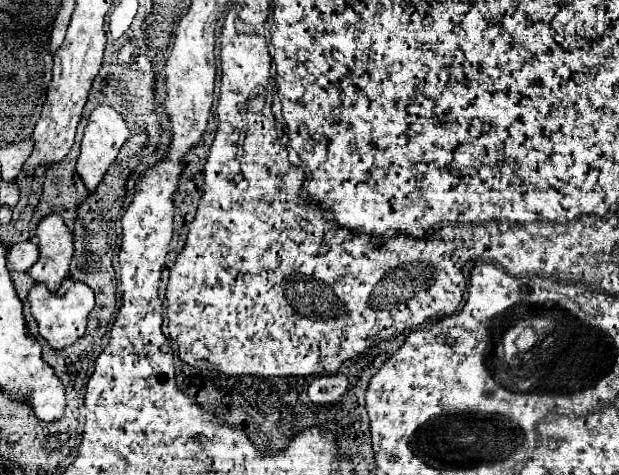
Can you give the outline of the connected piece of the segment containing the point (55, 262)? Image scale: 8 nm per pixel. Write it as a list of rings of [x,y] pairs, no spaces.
[[[49,214],[37,224],[39,260],[29,268],[29,276],[35,282],[47,284],[49,290],[57,290],[61,280],[69,274],[69,262],[73,254],[73,238],[59,214]]]

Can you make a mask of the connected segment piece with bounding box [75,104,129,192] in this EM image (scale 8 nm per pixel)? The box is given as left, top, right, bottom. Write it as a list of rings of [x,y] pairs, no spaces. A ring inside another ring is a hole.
[[[101,104],[91,112],[89,124],[85,128],[85,136],[81,140],[81,154],[79,154],[79,160],[77,160],[77,166],[75,166],[77,174],[81,176],[81,180],[83,180],[83,184],[87,186],[89,192],[93,192],[97,188],[97,184],[103,180],[107,168],[111,166],[111,162],[119,154],[127,136],[129,136],[129,128],[127,128],[123,116],[113,106]]]

